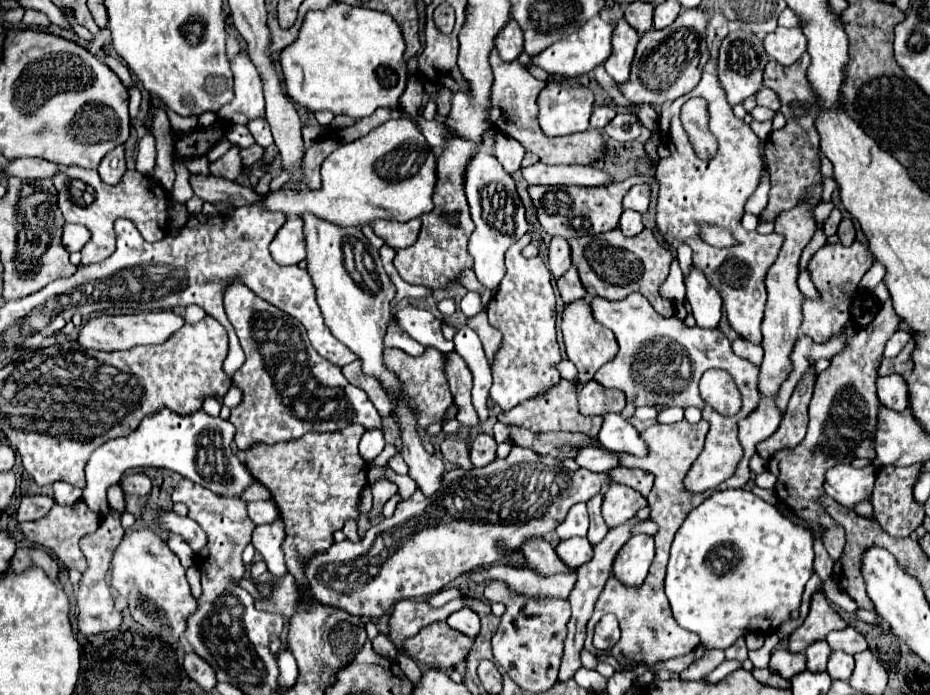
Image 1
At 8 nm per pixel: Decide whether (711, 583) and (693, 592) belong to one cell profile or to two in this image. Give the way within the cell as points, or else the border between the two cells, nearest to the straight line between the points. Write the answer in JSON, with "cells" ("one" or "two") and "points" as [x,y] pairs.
{"cells":"one","points":[[702,586]]}

